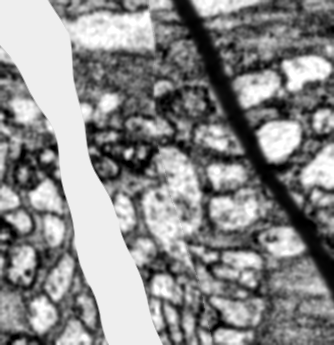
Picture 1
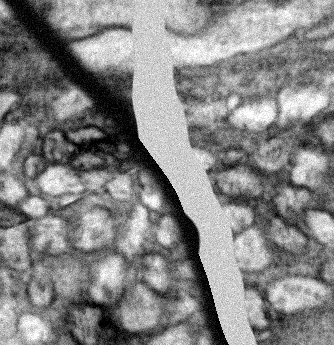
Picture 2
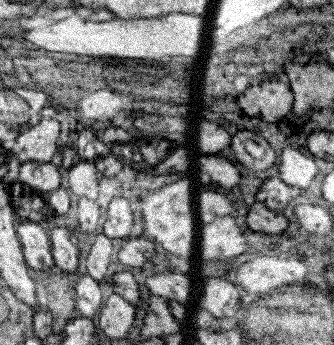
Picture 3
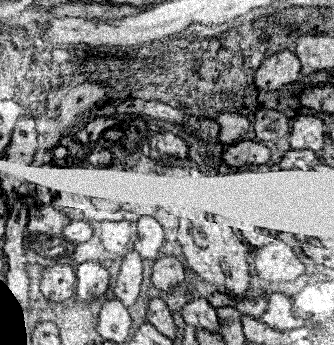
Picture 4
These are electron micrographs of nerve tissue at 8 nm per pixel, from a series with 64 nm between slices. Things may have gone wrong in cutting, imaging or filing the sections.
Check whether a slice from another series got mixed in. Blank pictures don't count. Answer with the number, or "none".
none

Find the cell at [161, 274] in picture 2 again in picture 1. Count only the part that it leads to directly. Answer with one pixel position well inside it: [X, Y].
[86, 311]

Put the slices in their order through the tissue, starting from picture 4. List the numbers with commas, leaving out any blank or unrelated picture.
4, 2, 3, 1

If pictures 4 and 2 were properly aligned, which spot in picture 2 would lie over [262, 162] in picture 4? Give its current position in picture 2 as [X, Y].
[260, 196]

